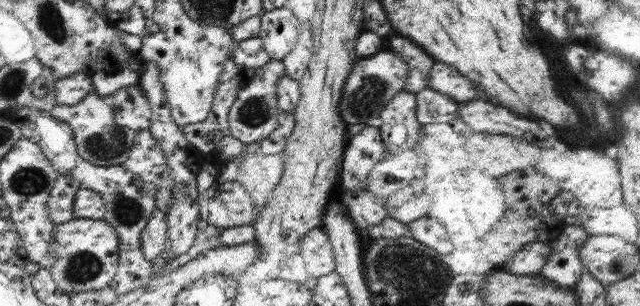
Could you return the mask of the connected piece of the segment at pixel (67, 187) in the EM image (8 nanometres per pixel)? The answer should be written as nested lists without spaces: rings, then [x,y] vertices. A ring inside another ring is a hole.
[[[59,175],[54,182],[47,199],[47,215],[56,225],[75,219],[73,205],[75,195],[81,188],[76,179],[70,175]]]

